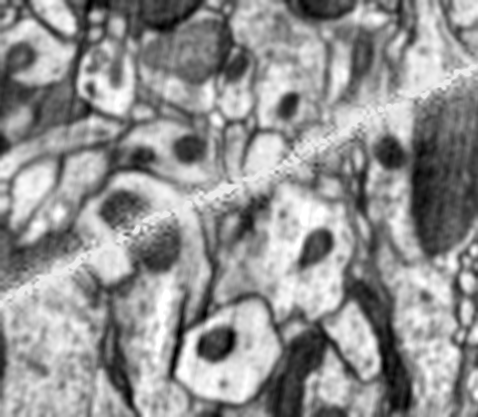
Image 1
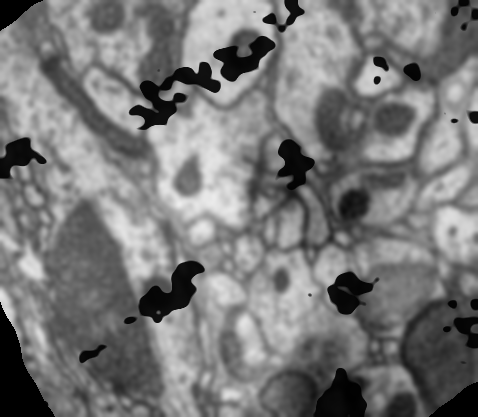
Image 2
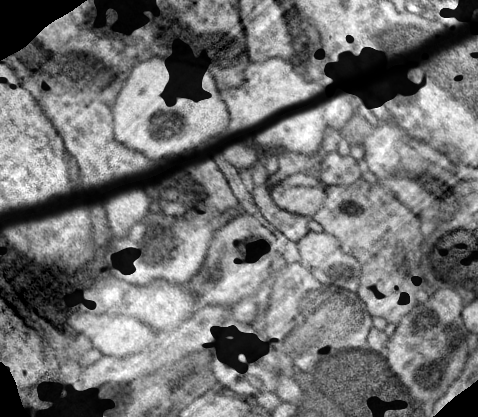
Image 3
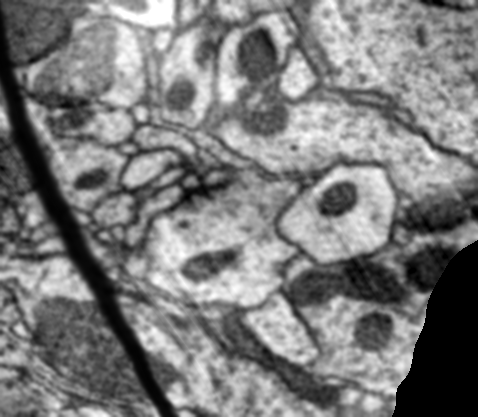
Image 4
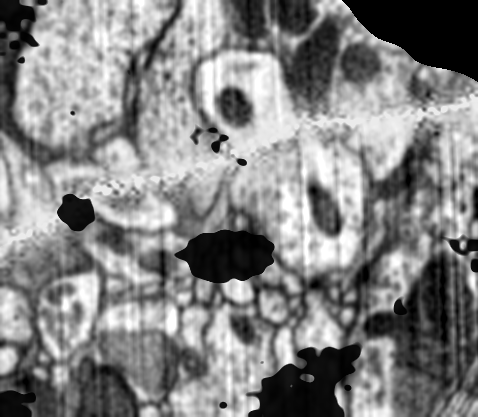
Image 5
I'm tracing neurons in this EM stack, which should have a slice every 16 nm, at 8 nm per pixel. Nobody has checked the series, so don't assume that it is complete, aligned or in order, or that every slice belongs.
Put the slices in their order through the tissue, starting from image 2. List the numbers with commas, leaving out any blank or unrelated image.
2, 3, 1, 4, 5

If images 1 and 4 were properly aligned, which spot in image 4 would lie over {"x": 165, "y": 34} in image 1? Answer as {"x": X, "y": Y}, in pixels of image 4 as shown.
{"x": 70, "y": 39}

